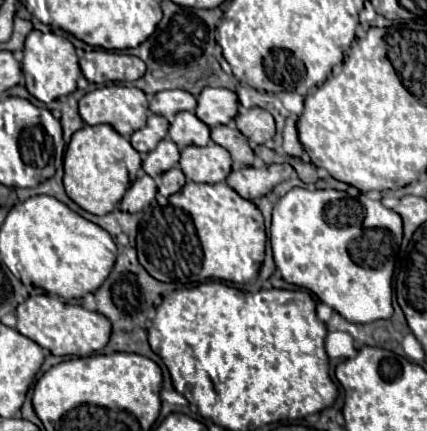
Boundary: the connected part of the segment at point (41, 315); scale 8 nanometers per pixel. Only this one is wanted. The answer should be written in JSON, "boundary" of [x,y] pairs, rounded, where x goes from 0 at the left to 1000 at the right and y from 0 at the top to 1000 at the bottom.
{"boundary":[[[110,682],[73,687],[40,710],[40,766],[129,826],[208,826],[237,812],[260,780],[260,747],[232,724],[157,705]]]}

